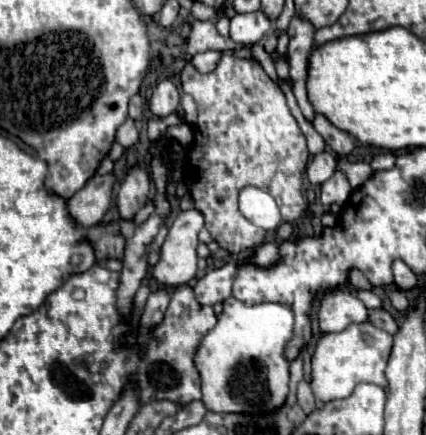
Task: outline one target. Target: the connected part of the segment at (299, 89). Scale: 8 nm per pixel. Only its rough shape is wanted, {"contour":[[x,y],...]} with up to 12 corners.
{"contour":[[294,16],[288,58],[294,96],[310,123],[314,108],[306,94],[308,56],[316,28]]}

